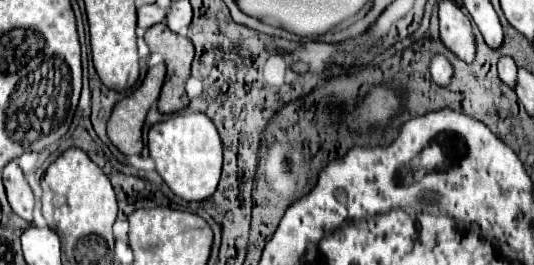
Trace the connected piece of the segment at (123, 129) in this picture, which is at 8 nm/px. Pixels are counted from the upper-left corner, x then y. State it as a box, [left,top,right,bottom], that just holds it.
[107,64,165,156]

